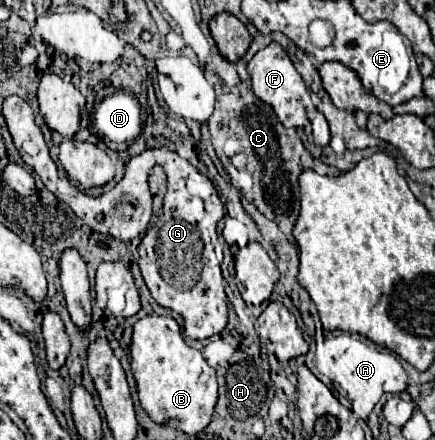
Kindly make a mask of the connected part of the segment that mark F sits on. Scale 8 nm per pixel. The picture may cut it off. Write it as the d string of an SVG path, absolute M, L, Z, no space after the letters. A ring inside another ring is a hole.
M269 43L265 49L257 51L253 55L253 59L249 61L249 75L251 75L251 81L253 81L253 93L259 99L263 99L267 105L273 107L275 115L279 117L279 121L285 127L303 127L307 139L315 145L323 147L323 145L329 143L331 135L329 135L327 119L311 103L309 91L307 91L301 75L295 71L287 51L281 45Z

